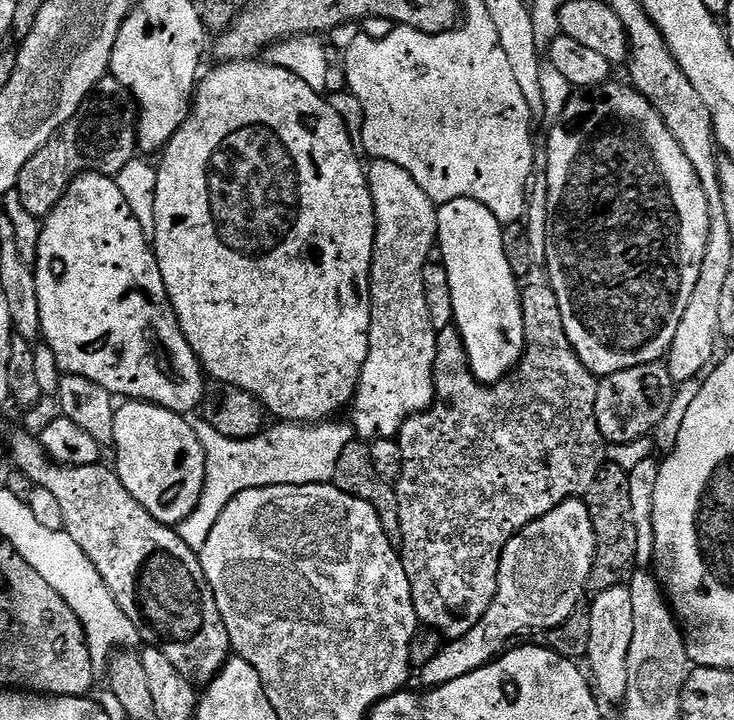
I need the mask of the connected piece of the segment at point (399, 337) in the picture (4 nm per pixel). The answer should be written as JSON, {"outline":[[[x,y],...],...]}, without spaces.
{"outline":[[[372,160],[367,165],[368,189],[372,195],[372,214],[374,217],[374,239],[372,241],[372,269],[368,285],[372,299],[372,317],[370,318],[370,334],[368,335],[368,357],[362,366],[360,384],[356,387],[356,395],[350,405],[350,423],[355,435],[361,441],[373,442],[380,439],[399,437],[400,428],[412,416],[418,416],[432,407],[436,399],[432,371],[436,357],[436,334],[430,322],[430,310],[426,310],[426,290],[422,282],[424,267],[430,262],[431,254],[438,244],[436,231],[437,205],[410,178],[402,166],[394,166],[394,162]]]}

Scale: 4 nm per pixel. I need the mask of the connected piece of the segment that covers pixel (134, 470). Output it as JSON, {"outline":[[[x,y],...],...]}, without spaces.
{"outline":[[[143,400],[121,403],[114,418],[112,444],[116,448],[114,471],[117,478],[154,519],[169,526],[180,525],[194,511],[204,489],[206,458],[202,442],[198,442],[195,427],[184,420],[187,419],[181,413],[160,408],[157,404],[145,404]]]}

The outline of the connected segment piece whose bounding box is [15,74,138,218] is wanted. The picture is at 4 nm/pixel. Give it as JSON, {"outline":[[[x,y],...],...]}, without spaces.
{"outline":[[[112,75],[104,76],[96,83],[95,92],[88,95],[88,99],[77,110],[76,116],[66,122],[56,131],[56,134],[22,166],[22,174],[18,174],[16,183],[16,193],[22,198],[22,206],[30,210],[30,214],[46,217],[52,213],[54,206],[66,194],[70,185],[78,179],[82,172],[100,172],[103,176],[115,178],[124,166],[138,156],[138,141],[136,139],[136,130],[138,127],[138,105],[128,87],[122,82],[118,82]]]}

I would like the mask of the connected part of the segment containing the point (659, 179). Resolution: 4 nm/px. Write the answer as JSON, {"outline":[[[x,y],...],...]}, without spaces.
{"outline":[[[609,82],[591,89],[587,94],[573,95],[564,107],[560,119],[551,125],[552,129],[548,132],[546,280],[551,284],[554,294],[558,294],[558,310],[562,310],[562,326],[566,330],[566,338],[570,338],[578,358],[597,378],[609,376],[618,370],[630,370],[634,366],[654,364],[667,357],[670,342],[674,342],[674,334],[678,330],[678,322],[682,322],[682,314],[686,314],[686,306],[694,294],[694,285],[698,283],[710,234],[708,199],[690,158],[686,158],[682,146],[678,146],[674,134],[666,126],[666,122],[662,122],[654,106],[650,106],[647,98],[627,83],[616,83]]]}

